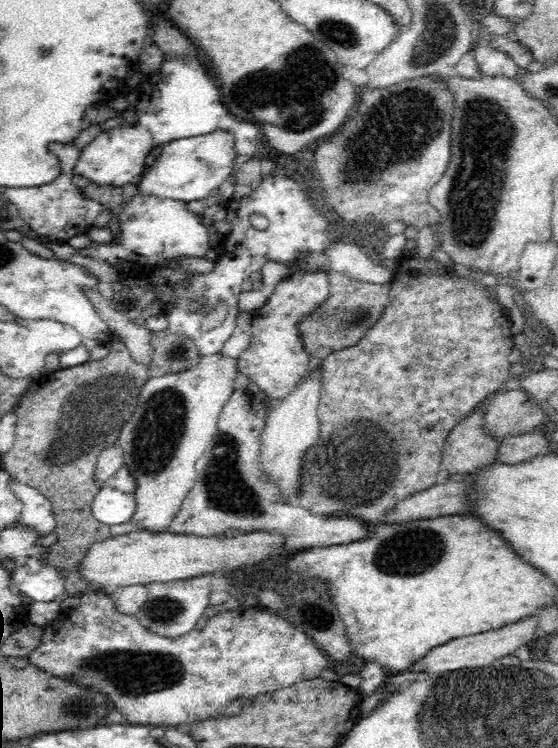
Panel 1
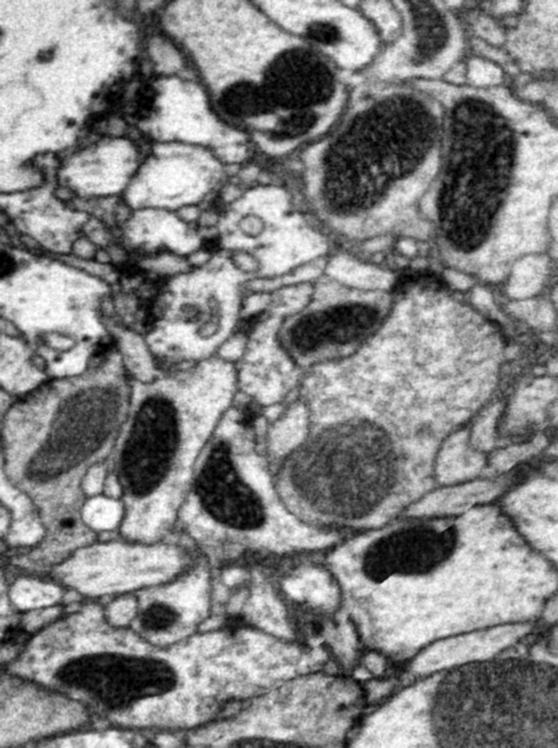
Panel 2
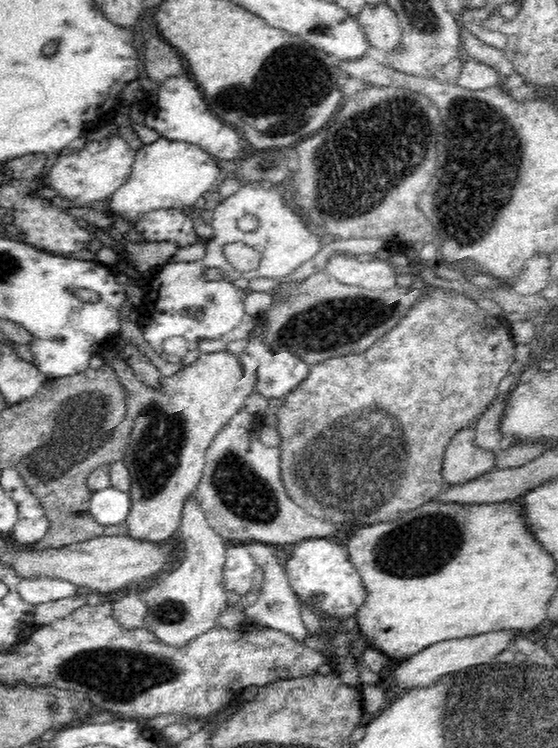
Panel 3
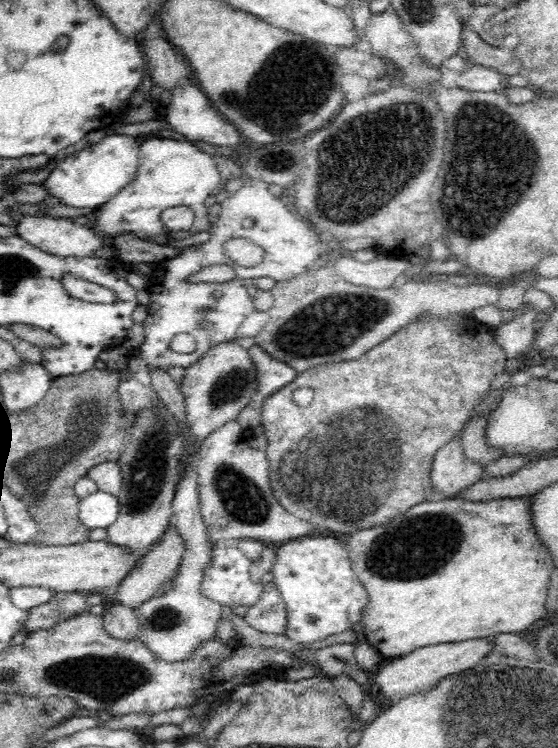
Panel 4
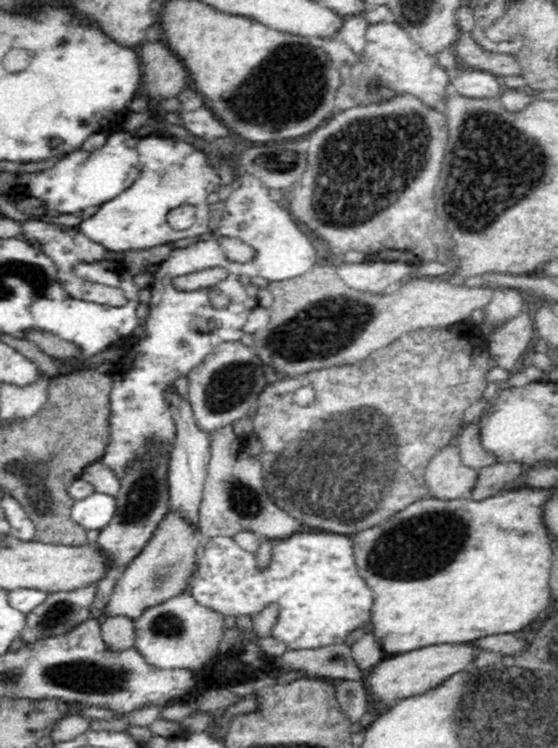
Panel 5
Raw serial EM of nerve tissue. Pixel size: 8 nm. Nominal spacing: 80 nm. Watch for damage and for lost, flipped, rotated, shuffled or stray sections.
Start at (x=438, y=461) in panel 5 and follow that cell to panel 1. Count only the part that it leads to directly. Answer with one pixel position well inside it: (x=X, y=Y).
(x=469, y=450)

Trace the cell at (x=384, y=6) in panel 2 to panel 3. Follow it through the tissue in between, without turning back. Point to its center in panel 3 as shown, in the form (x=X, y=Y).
(x=383, y=32)

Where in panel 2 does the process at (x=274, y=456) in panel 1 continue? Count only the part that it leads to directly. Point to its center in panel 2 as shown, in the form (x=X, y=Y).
(x=291, y=430)

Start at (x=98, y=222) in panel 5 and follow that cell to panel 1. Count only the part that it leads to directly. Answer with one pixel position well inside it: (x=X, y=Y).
(x=187, y=171)

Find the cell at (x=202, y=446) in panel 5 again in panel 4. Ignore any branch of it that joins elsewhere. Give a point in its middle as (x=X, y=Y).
(x=175, y=626)

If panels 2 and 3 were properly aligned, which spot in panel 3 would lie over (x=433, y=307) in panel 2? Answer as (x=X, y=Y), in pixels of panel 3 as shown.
(x=445, y=298)

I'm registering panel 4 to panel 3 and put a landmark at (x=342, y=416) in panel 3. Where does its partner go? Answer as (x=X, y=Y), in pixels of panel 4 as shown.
(x=336, y=419)

